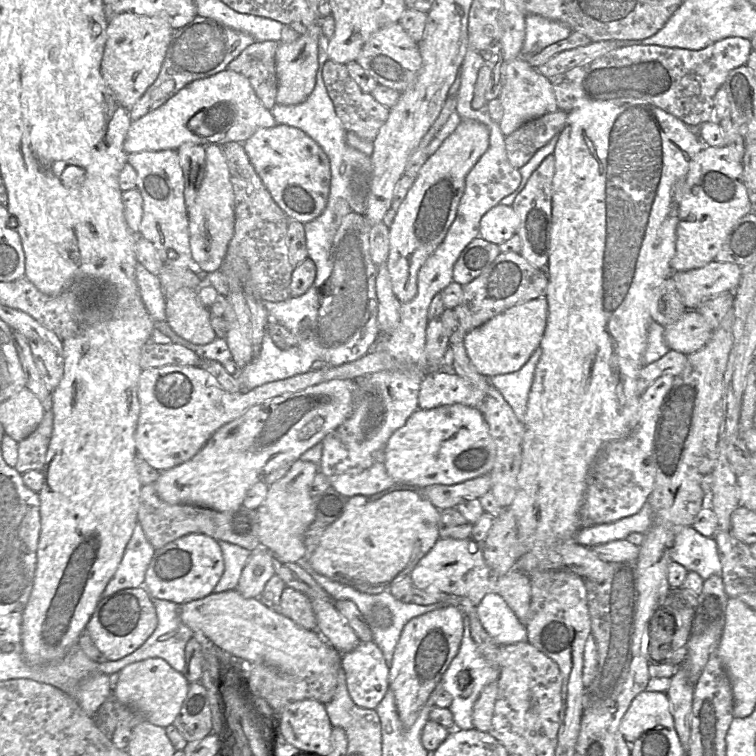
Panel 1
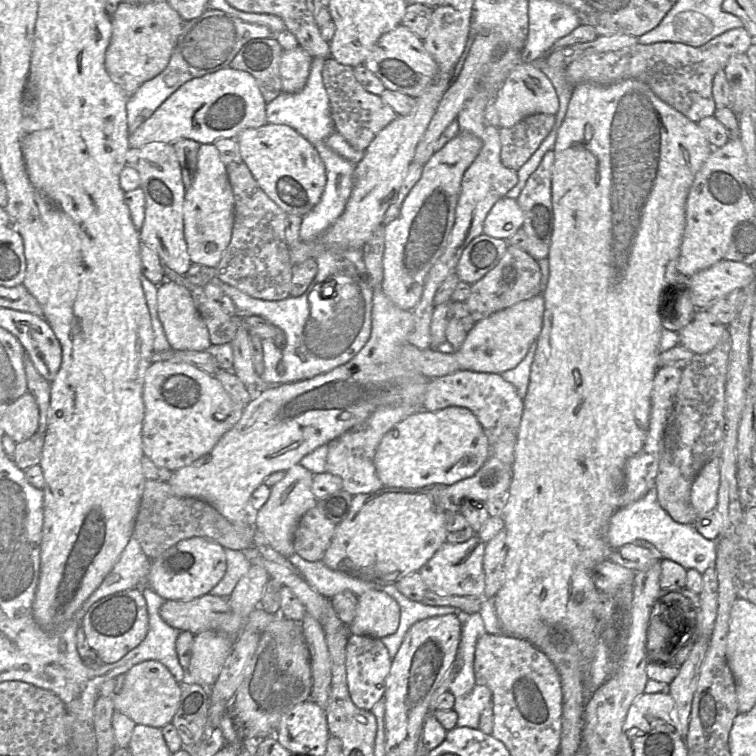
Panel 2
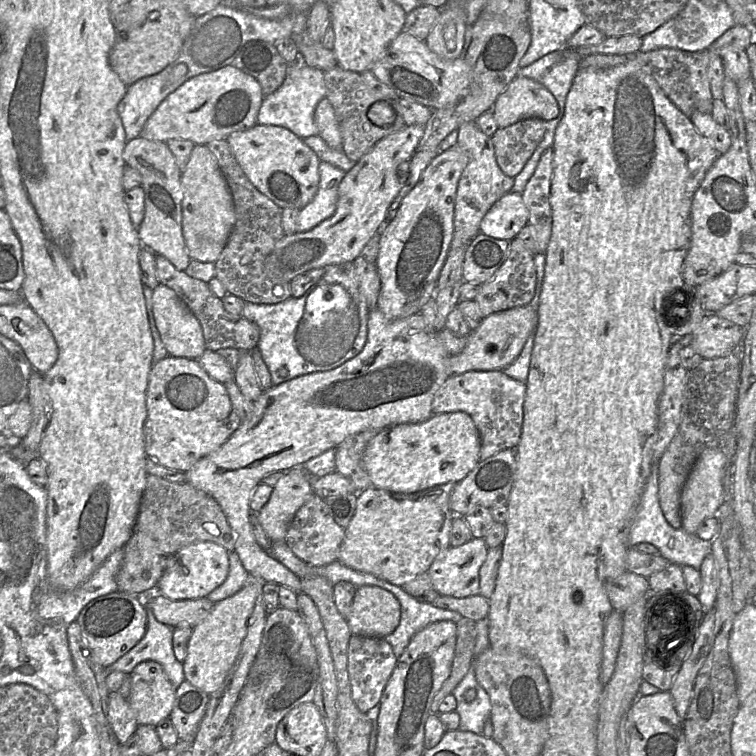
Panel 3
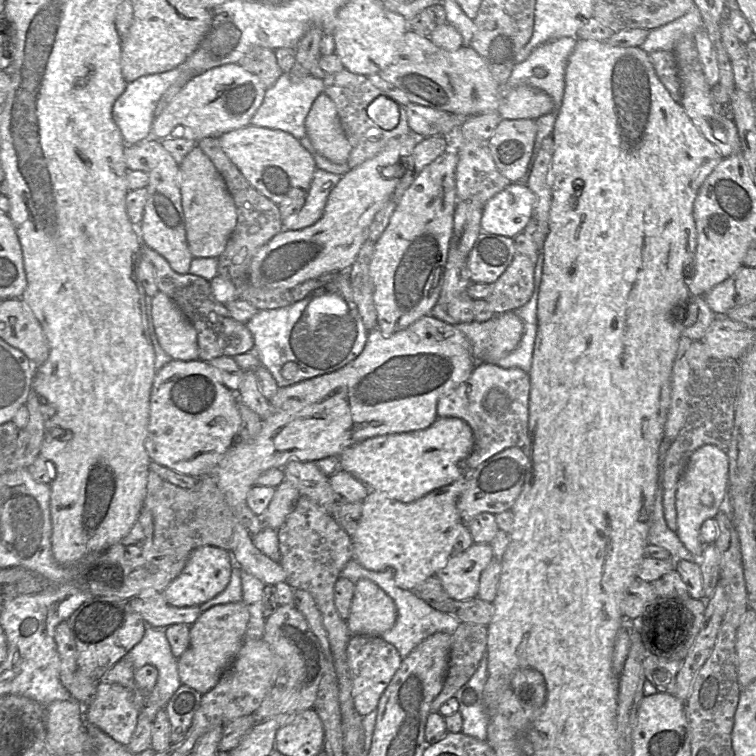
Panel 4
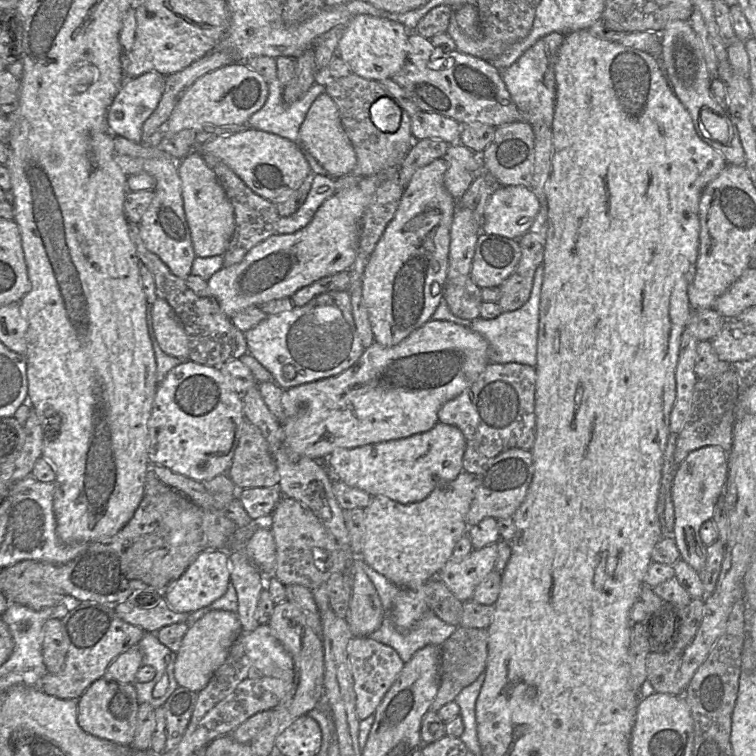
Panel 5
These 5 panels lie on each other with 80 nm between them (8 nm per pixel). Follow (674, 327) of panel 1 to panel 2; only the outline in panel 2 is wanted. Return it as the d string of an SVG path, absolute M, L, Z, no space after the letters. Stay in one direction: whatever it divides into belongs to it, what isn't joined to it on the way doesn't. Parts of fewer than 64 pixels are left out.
M696 309L691 321L677 334L678 345L694 354L704 354L727 338L728 326L719 322L709 311Z

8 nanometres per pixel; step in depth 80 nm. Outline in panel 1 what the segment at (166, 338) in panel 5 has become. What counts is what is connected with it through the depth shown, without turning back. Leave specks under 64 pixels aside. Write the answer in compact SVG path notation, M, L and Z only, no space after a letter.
M179 289L166 299L165 313L170 328L184 340L206 345L216 339L211 313L198 299L197 290Z

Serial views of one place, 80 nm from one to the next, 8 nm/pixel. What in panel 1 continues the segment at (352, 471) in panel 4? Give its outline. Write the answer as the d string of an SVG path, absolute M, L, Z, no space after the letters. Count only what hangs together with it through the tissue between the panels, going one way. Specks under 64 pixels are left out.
M460 403L438 406L432 409L417 408L406 423L395 430L387 441L384 451L385 468L396 484L424 488L432 484L452 485L484 474L494 467L496 445L482 413Z

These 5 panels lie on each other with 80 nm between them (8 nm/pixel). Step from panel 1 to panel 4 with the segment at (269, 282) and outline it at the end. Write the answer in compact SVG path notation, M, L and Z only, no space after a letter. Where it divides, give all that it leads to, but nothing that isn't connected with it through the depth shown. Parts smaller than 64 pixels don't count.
M206 137L197 142L198 146L211 160L222 176L236 208L236 227L230 236L224 252L218 258L217 275L230 281L239 291L239 298L258 311L274 310L291 305L294 301L289 290L257 288L250 284L248 275L252 259L274 236L283 230L279 207L258 192L246 180L237 166L228 158L219 144L219 138Z

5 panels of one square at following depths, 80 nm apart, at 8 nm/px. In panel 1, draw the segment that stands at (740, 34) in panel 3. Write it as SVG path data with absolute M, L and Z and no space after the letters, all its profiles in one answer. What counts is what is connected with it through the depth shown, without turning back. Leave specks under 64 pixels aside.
M726 37L699 50L634 44L618 47L551 80L558 110L570 112L590 101L637 98L675 116L689 127L700 127L714 120L716 92L733 69L747 63L752 49L751 39L741 37Z

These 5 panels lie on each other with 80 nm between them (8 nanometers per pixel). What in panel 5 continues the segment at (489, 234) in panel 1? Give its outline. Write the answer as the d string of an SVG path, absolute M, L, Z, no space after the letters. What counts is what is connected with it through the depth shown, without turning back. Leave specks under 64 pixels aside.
M499 186L485 207L482 233L518 240L531 228L540 210L539 197L525 186Z

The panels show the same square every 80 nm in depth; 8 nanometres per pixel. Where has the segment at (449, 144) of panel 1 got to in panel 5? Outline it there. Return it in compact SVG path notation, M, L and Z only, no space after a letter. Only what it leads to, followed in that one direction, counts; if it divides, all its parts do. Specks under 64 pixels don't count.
M439 158L419 168L365 267L362 297L374 341L391 347L432 318L444 297L449 265L450 228L456 200L444 186L447 162Z

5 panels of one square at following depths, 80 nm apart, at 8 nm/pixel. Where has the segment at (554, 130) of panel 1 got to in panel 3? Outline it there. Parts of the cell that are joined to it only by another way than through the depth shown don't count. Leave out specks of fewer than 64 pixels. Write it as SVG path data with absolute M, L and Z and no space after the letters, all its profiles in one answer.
M539 118L522 119L493 134L495 157L502 172L515 178L524 168L542 141L547 121Z

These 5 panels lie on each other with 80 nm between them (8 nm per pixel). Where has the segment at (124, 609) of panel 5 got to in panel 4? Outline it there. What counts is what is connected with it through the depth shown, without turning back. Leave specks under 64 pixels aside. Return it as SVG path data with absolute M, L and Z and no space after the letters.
M163 594L147 599L138 597L130 599L127 607L140 615L147 626L167 628L173 624L192 625L202 614L199 606L175 607L170 605Z

